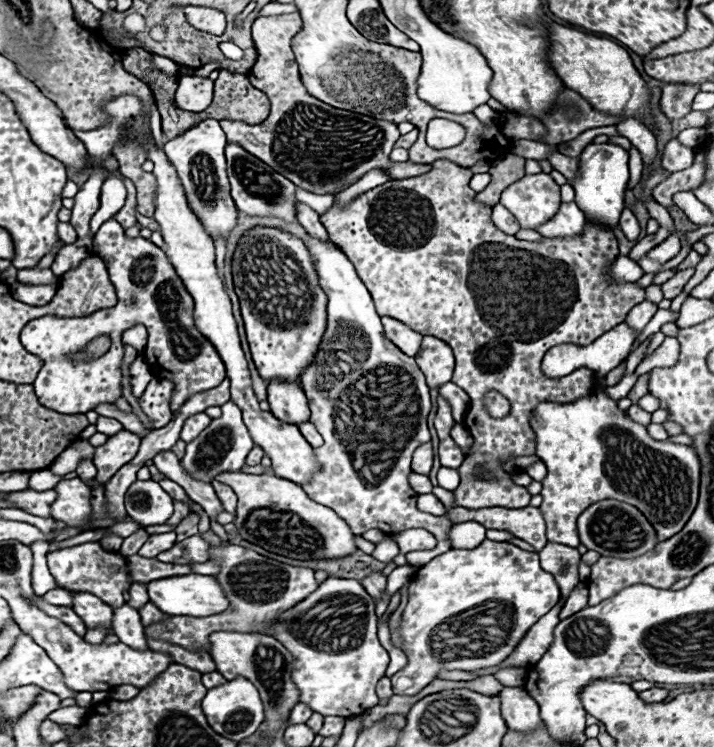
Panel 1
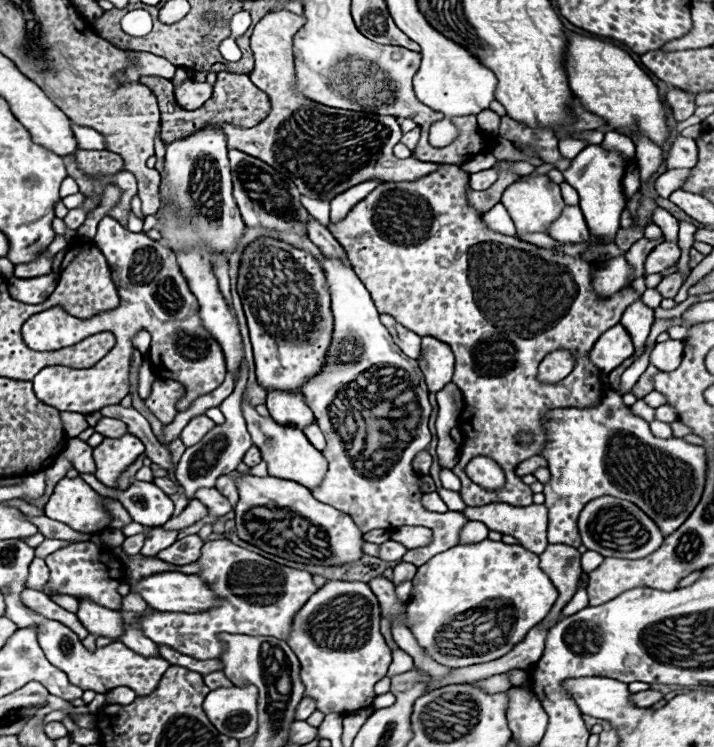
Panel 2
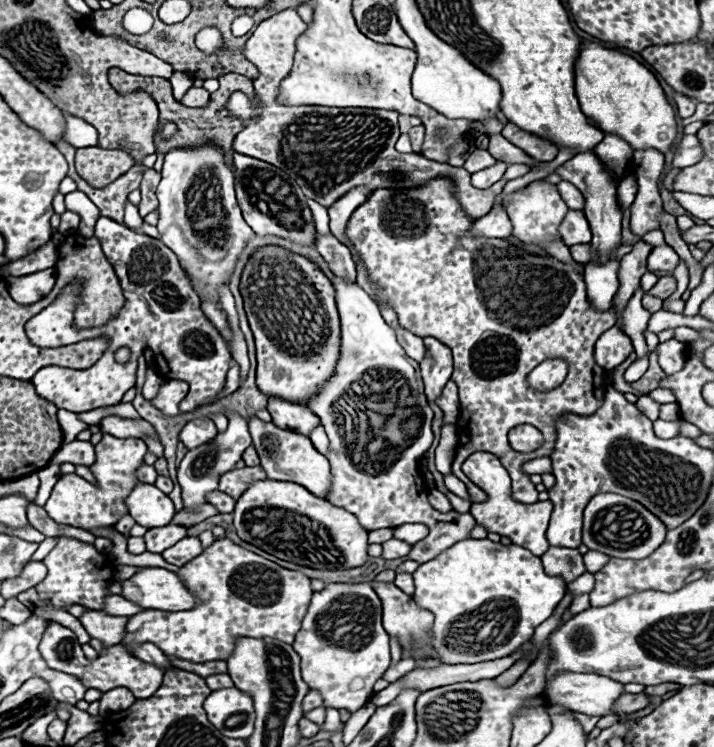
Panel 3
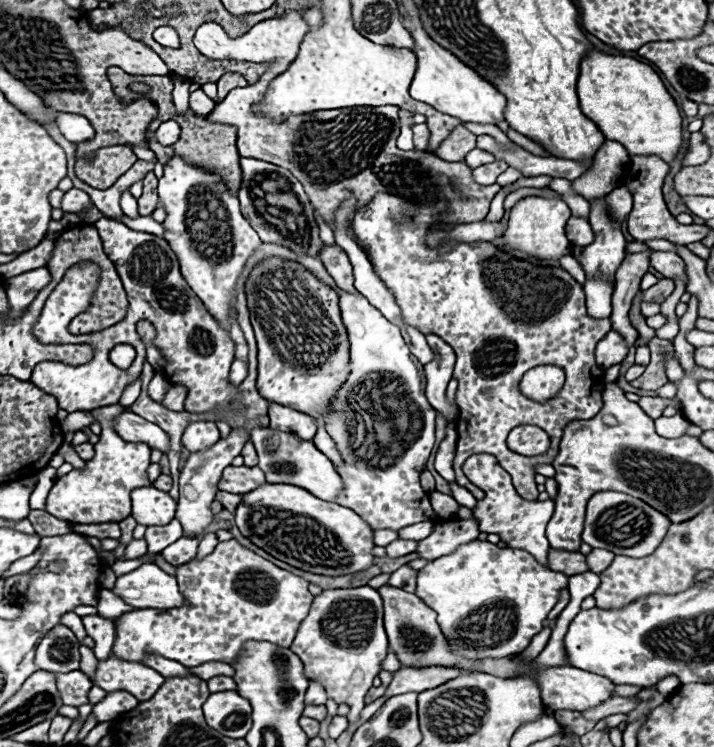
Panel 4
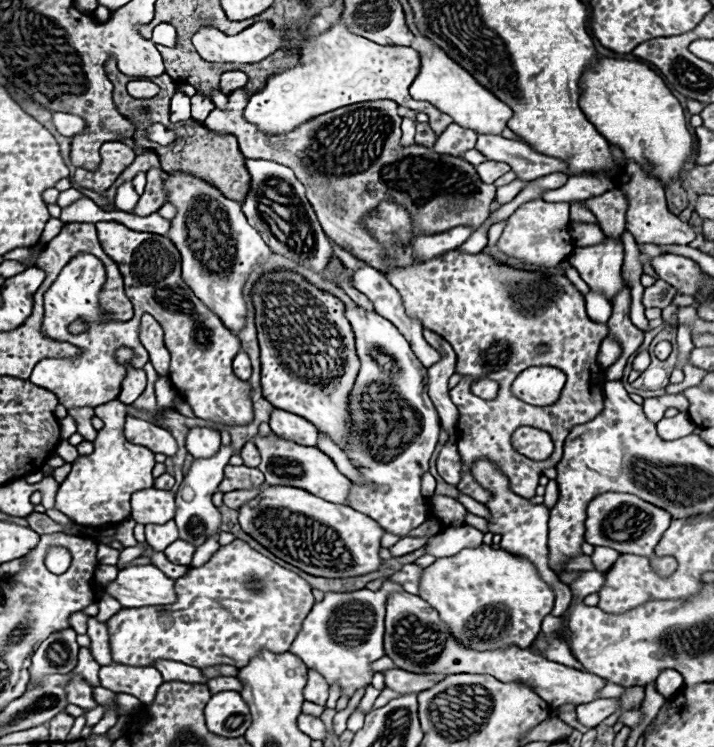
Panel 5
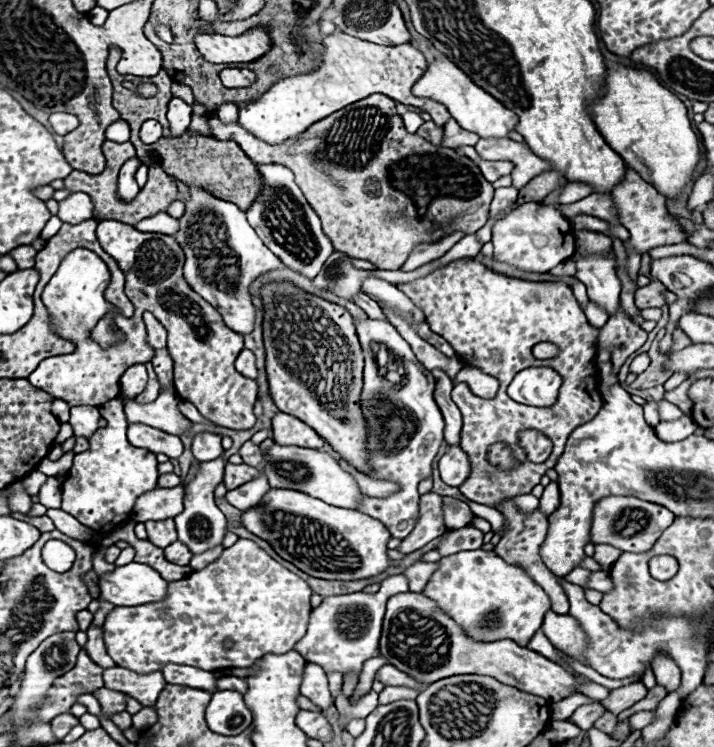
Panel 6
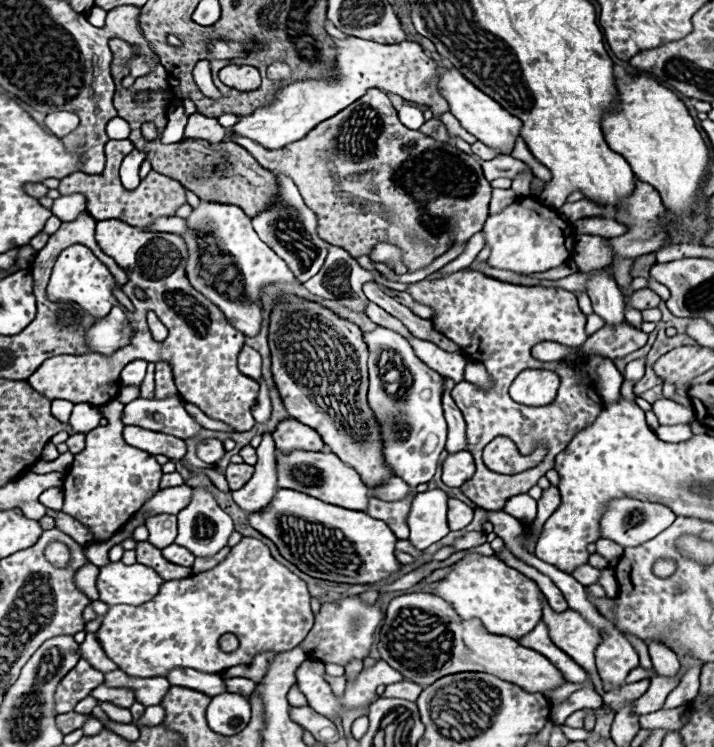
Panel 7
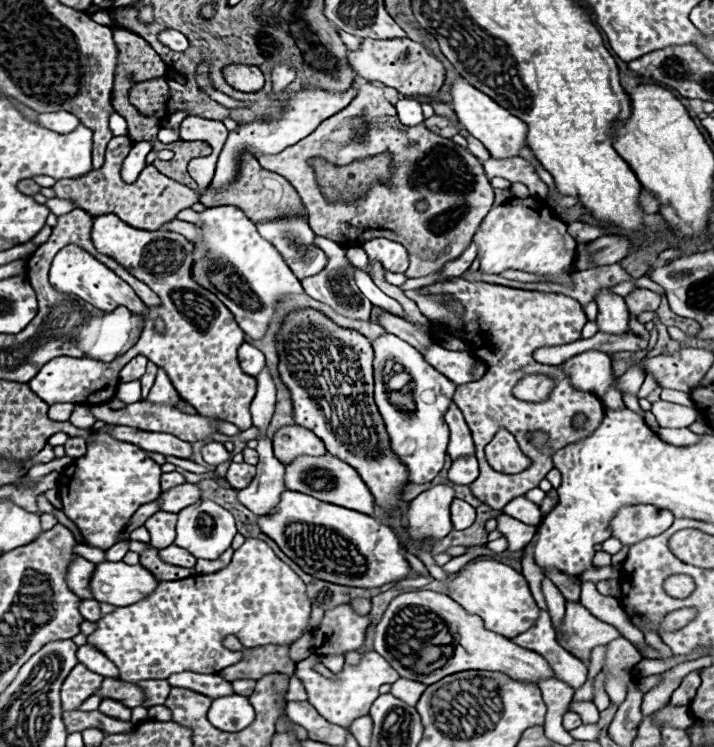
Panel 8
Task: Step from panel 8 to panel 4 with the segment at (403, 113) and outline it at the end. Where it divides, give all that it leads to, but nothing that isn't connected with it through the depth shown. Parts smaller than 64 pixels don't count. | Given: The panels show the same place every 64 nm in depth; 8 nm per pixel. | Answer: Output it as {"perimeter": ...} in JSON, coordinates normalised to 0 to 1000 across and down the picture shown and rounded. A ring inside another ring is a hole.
{"perimeter":[[[563,169],[563,179],[557,182],[557,198],[560,201],[577,201],[577,171],[574,169]]]}

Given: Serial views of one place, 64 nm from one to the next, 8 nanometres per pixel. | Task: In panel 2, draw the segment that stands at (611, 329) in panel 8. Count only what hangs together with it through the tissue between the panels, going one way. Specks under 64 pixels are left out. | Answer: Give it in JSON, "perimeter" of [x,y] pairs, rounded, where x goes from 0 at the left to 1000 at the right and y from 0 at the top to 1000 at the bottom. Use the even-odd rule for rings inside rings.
{"perimeter":[[[821,195],[798,220],[796,228],[787,230],[793,244],[804,249],[812,260],[812,278],[824,297],[826,313],[838,324],[857,324],[868,305],[868,286],[877,276],[877,265],[871,260],[871,238],[874,238],[874,214],[866,203],[852,203],[840,195]]]}

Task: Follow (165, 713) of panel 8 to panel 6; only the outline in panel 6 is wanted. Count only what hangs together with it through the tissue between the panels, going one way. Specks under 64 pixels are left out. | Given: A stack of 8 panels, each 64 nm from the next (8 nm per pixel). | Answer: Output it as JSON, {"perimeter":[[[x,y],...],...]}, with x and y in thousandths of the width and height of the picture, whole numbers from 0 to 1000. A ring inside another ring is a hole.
{"perimeter":[[[200,946],[193,956],[185,959],[185,971],[195,979],[210,975],[220,965],[220,954],[214,946]]]}

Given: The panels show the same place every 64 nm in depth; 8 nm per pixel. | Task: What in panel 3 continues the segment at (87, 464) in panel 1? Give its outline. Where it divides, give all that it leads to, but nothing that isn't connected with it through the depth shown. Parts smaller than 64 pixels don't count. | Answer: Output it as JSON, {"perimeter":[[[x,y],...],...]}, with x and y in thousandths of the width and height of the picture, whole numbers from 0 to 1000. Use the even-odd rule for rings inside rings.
{"perimeter":[[[104,589],[98,594],[90,594],[74,609],[70,621],[87,621],[91,618],[126,624],[132,618],[132,597],[126,592],[112,592],[112,589]]]}

